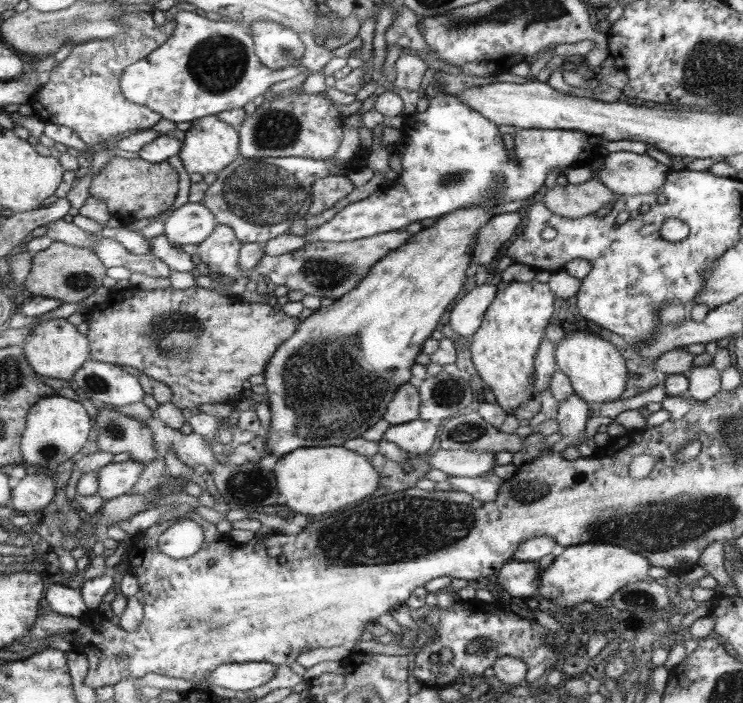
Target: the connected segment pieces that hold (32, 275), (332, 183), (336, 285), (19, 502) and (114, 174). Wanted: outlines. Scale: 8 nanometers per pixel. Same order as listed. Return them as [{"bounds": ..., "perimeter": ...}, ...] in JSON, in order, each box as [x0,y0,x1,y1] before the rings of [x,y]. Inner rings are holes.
[{"bounds":[24,242,106,302],"perimeter":[[[52,242],[46,250],[38,252],[32,260],[24,285],[33,296],[56,298],[60,302],[80,302],[94,294],[98,286],[102,286],[102,278],[106,276],[106,268],[100,260],[88,254],[84,248]]]},{"bounds":[307,176,355,216],"perimeter":[[[326,176],[313,183],[307,215],[315,216],[332,208],[355,188],[347,176]]]},{"bounds":[252,230,413,299],"perimeter":[[[402,230],[342,243],[312,242],[301,251],[281,256],[264,256],[261,262],[255,266],[252,277],[264,274],[276,286],[287,286],[290,290],[299,290],[308,296],[341,299],[342,296],[353,291],[357,284],[360,284],[362,279],[370,274],[374,264],[385,259],[390,252],[398,251],[398,248],[409,243],[411,239],[413,239],[413,235]]]},{"bounds":[9,469,54,514],"perimeter":[[[44,469],[27,474],[13,489],[9,506],[26,514],[46,507],[54,498],[54,479]]]},{"bounds":[89,156,178,225],"perimeter":[[[115,156],[100,170],[92,170],[92,175],[94,177],[89,189],[90,195],[104,200],[110,215],[124,225],[128,225],[136,220],[156,219],[162,216],[163,213],[169,211],[172,202],[176,200],[176,192],[178,192],[178,172],[170,166],[168,161],[154,164],[140,157],[128,159]]]}]

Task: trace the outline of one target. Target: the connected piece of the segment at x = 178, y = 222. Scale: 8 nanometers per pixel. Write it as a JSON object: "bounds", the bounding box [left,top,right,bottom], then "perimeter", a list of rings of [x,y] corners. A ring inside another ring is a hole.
{"bounds":[163,202,217,245],"perimeter":[[[188,202],[165,220],[163,234],[176,245],[201,244],[217,229],[217,218],[201,203]]]}

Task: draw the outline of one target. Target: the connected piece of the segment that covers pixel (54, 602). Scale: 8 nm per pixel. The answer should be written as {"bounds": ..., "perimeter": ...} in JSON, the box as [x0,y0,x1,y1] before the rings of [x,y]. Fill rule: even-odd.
{"bounds":[46,578,88,617],"perimeter":[[[56,578],[46,588],[46,602],[54,612],[66,616],[80,617],[88,610],[80,590],[68,587]]]}

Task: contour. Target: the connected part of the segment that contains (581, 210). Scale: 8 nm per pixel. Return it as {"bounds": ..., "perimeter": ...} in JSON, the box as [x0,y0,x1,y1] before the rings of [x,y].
{"bounds":[543,177,618,220],"perimeter":[[[592,177],[585,184],[555,185],[544,192],[543,203],[552,213],[574,220],[593,215],[602,208],[613,205],[617,200],[618,195],[597,178]]]}

